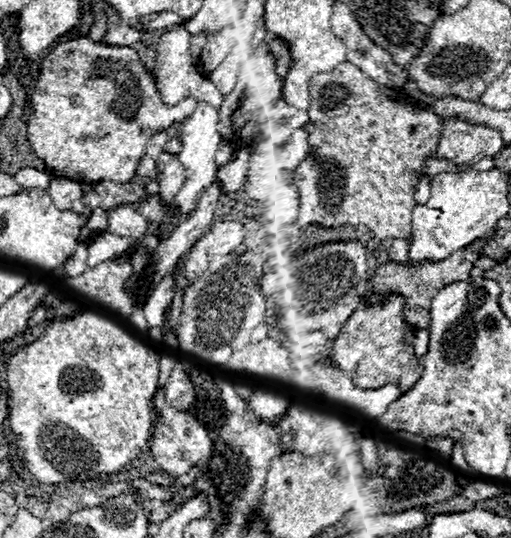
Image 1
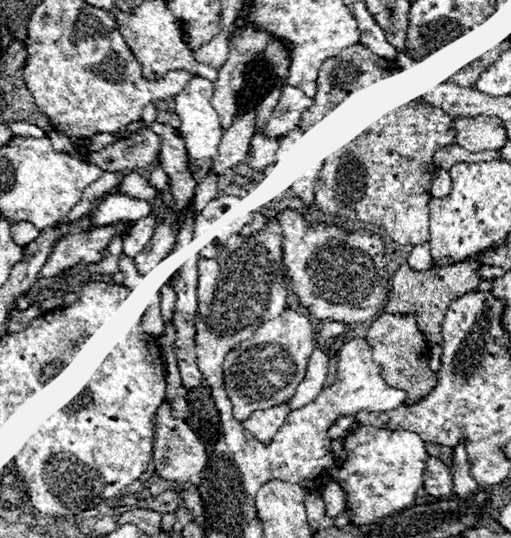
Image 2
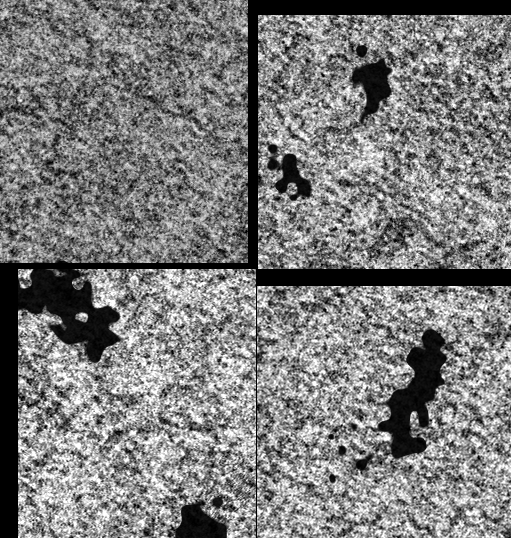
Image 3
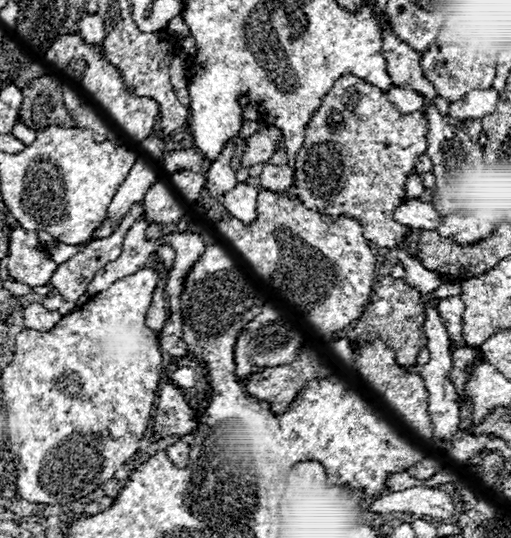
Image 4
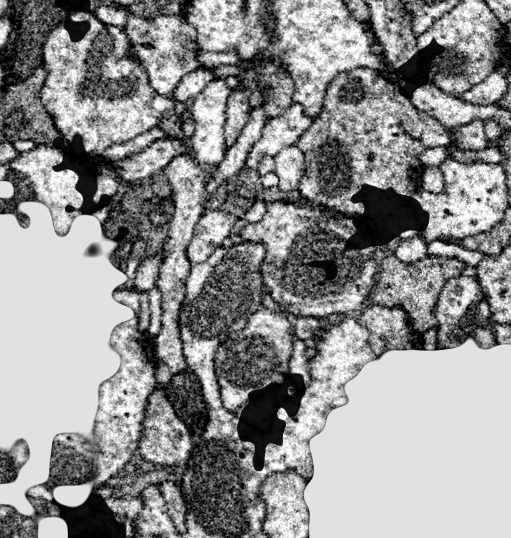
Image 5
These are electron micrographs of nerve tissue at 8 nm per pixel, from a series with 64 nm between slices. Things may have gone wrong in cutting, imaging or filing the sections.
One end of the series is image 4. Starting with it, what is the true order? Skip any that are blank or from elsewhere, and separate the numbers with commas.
4, 5, 2, 1, 3

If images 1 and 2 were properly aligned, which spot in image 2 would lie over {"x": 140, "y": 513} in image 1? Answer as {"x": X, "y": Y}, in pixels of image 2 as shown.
{"x": 146, "y": 530}

